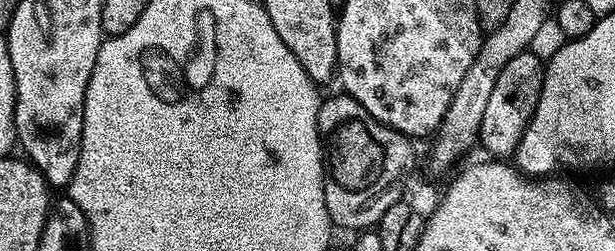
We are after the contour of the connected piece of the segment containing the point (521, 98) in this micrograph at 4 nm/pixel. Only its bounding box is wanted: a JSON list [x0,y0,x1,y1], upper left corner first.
[477,51,544,159]

